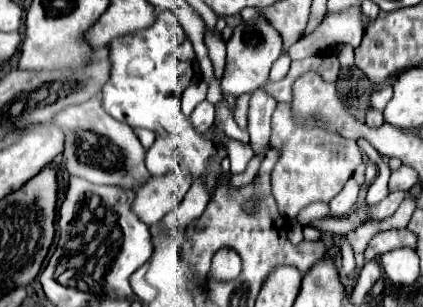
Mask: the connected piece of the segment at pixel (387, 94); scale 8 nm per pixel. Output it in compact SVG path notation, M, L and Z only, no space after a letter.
M384 85L382 89L372 93L372 107L382 111L390 99L392 99L392 85Z

